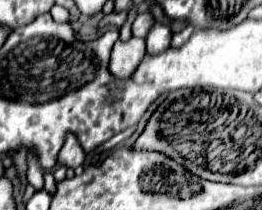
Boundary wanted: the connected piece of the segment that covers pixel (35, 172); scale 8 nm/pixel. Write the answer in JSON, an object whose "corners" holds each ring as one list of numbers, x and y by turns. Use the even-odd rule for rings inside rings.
{"corners":[[29,153,27,155,27,165,29,165,29,171,27,171,27,181,35,187,35,191,41,191,43,189,43,171,37,163,37,157,35,153]]}

